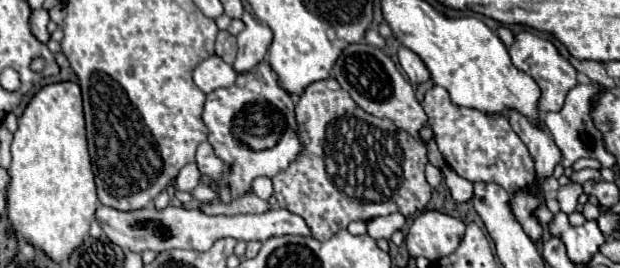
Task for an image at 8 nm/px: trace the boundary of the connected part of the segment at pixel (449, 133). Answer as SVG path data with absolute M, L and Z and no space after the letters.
M433 87L425 93L423 99L423 111L429 117L429 125L435 131L435 141L439 145L439 151L449 167L443 167L443 173L447 177L447 185L451 189L451 195L455 201L469 201L473 197L473 183L471 181L493 181L501 185L511 197L519 189L531 191L531 193L543 193L547 195L546 205L553 213L560 211L557 200L553 197L559 189L558 180L555 177L547 177L541 181L537 177L533 157L525 143L513 133L509 119L505 115L493 115L493 113L481 113L477 109L459 107L453 105L449 99L449 93L443 87Z

